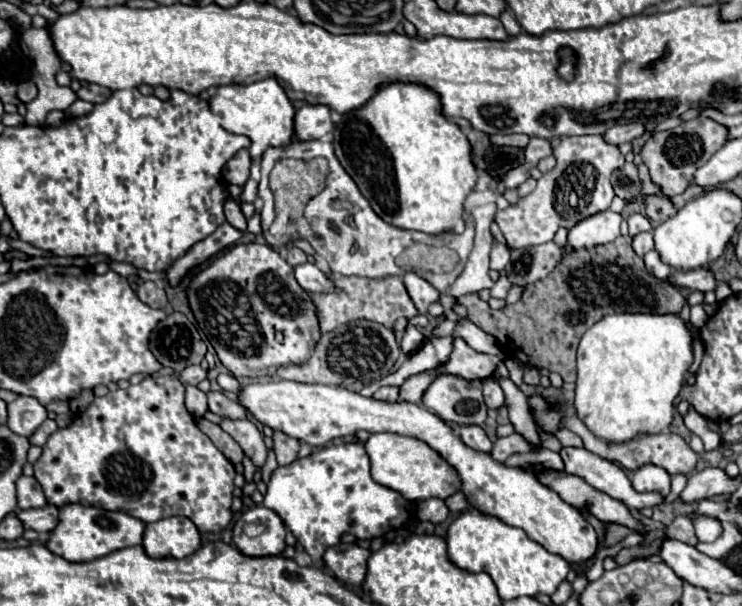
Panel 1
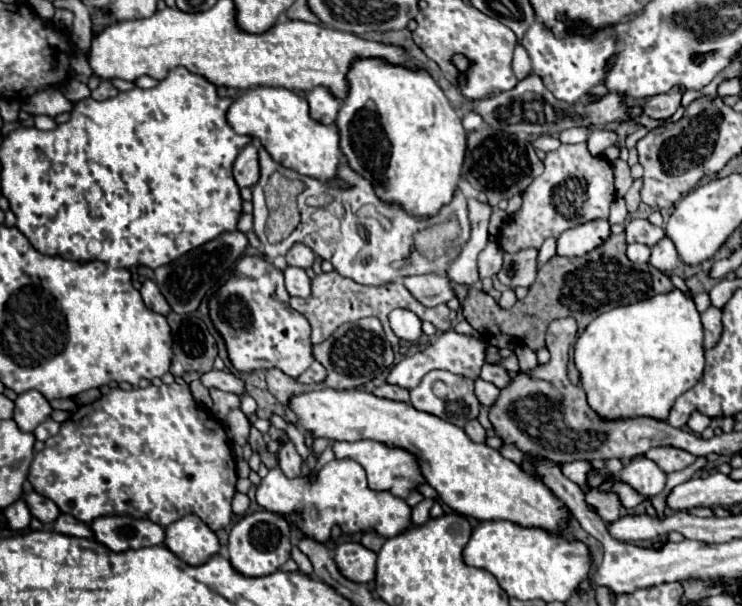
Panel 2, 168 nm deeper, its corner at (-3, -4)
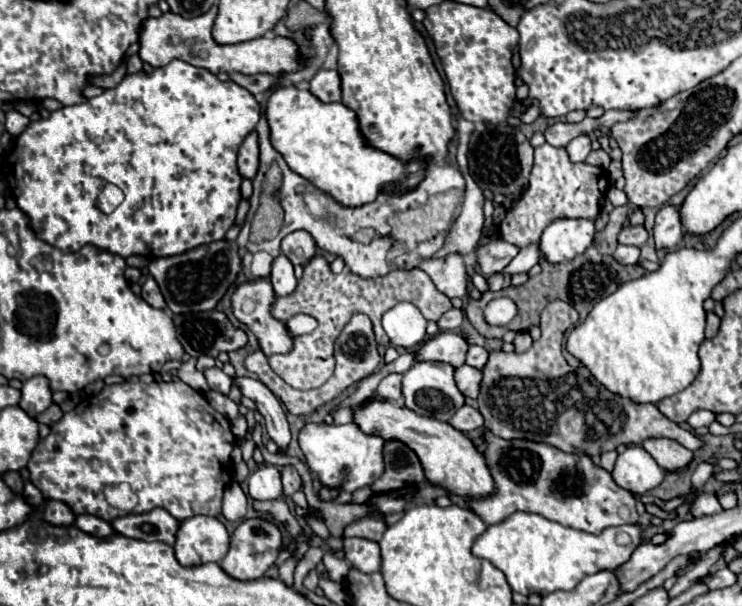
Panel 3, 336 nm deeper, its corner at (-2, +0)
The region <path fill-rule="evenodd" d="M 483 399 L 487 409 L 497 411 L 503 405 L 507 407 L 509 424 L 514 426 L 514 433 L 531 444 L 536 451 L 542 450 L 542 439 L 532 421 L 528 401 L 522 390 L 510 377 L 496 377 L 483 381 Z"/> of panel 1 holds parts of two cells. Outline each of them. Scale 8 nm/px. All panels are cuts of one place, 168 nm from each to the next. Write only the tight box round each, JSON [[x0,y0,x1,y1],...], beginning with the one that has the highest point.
[[491,375,542,451],[483,379,505,411]]

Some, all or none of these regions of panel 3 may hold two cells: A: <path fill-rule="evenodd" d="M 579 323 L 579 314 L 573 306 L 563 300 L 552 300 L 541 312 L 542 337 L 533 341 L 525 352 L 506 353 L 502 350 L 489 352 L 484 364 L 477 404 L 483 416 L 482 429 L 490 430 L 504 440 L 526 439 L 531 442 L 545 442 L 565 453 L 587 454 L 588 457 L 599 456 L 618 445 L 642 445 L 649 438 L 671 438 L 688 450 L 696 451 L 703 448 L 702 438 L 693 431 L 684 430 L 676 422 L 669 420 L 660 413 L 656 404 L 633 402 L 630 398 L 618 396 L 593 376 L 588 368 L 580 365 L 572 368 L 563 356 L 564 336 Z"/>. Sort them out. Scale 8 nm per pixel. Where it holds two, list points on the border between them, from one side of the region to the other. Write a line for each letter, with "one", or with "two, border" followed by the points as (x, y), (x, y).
A: one

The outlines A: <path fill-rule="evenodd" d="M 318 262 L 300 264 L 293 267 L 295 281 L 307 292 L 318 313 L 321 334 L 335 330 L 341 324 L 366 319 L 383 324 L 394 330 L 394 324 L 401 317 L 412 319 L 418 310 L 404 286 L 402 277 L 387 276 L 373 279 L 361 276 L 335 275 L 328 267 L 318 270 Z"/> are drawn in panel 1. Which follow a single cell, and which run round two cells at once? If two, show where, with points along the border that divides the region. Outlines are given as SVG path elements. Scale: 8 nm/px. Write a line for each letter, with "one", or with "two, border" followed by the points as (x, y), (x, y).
A: two, border (324, 269), (325, 275), (335, 289), (325, 292), (307, 293)

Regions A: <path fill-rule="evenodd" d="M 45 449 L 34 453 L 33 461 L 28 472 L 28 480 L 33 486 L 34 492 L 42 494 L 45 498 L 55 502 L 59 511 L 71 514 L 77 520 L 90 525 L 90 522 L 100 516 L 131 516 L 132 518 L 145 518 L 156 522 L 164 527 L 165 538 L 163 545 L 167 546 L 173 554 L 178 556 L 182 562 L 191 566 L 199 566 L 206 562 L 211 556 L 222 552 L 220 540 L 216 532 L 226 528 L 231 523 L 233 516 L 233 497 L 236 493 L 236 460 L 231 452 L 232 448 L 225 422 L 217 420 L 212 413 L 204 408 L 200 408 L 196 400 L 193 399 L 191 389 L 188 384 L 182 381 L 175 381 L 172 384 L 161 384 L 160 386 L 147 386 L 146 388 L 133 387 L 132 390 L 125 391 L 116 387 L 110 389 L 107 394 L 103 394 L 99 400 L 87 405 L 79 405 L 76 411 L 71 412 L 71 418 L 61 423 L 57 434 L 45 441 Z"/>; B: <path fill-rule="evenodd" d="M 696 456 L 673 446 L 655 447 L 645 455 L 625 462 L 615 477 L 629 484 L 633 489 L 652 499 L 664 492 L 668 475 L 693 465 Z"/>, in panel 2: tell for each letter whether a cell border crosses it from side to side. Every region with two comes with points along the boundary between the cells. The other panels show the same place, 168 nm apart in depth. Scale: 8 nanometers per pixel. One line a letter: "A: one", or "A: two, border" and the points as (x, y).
A: two, border (164, 527), (187, 513), (193, 513), (215, 532)
B: two, border (643, 455), (651, 459), (667, 475)

